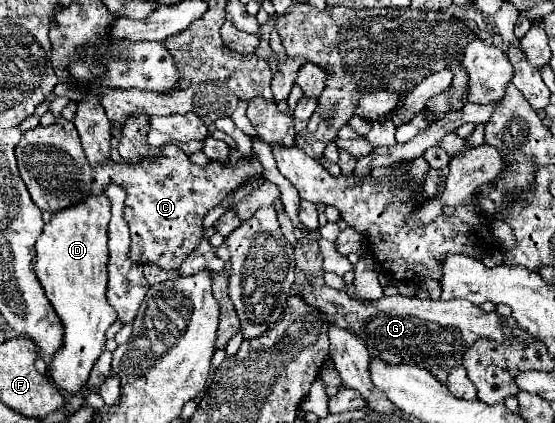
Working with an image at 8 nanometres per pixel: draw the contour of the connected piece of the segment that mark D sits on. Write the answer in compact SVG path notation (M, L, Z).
M104 193L90 195L72 207L52 213L52 219L44 225L44 231L42 231L40 239L36 241L36 265L34 265L36 277L42 283L46 297L50 299L54 311L58 313L58 317L64 323L64 343L50 363L50 377L60 389L64 389L68 393L78 393L80 387L86 383L90 369L94 367L100 353L104 351L104 341L106 341L104 335L106 335L108 327L116 321L116 311L106 301L106 255L108 255L106 231L108 231L108 223L110 223L110 199Z

